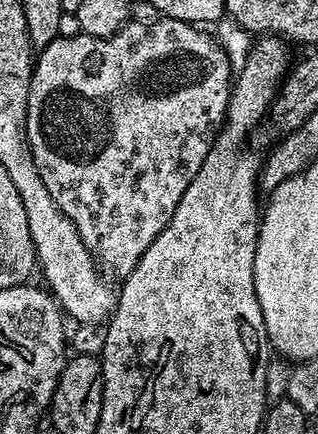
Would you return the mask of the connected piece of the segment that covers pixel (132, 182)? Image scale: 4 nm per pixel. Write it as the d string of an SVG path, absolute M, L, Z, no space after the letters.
M155 17L155 22L137 22L131 20L120 27L110 38L97 38L84 33L73 34L71 38L57 37L44 47L32 66L30 91L28 92L28 108L26 109L26 135L32 148L32 156L36 160L36 168L40 168L40 176L44 176L44 184L48 192L52 192L52 200L72 220L76 232L80 232L80 240L94 255L97 265L111 279L121 280L140 264L140 256L148 252L148 244L164 232L168 220L172 220L172 212L176 212L176 204L180 204L180 196L188 189L188 184L200 172L208 152L214 146L214 140L226 121L226 105L230 102L232 85L232 67L224 52L222 43L213 33L205 34L205 29L197 25L181 22L175 18Z

